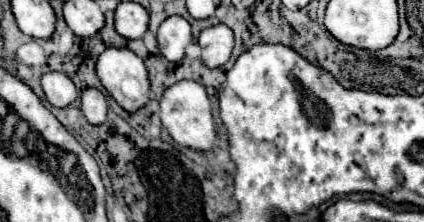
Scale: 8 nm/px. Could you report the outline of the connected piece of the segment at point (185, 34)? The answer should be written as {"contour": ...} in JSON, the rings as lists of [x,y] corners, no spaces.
{"contour":[[[170,16],[160,24],[158,48],[168,62],[178,64],[184,58],[184,50],[190,42],[192,42],[192,30],[182,16]]]}

